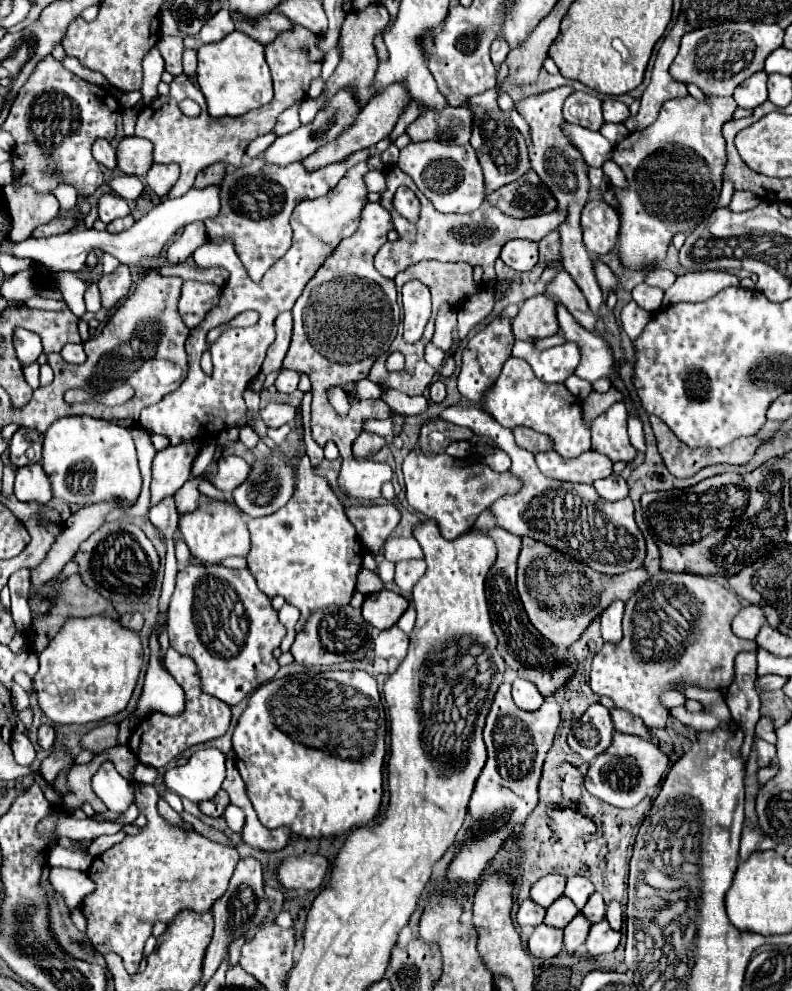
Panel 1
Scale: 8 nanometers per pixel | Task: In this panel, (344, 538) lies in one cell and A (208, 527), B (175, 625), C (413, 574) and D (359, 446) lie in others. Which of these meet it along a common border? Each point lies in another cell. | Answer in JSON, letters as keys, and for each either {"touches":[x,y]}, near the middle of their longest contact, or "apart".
{"A":{"touches":[249,537]},"B":{"touches":[257,583]},"C":"apart","D":"apart"}

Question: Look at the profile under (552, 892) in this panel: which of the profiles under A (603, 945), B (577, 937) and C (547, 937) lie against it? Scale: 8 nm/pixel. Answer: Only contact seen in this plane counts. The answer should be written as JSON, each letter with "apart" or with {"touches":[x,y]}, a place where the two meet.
{"A":"apart","B":"apart","C":"apart"}

